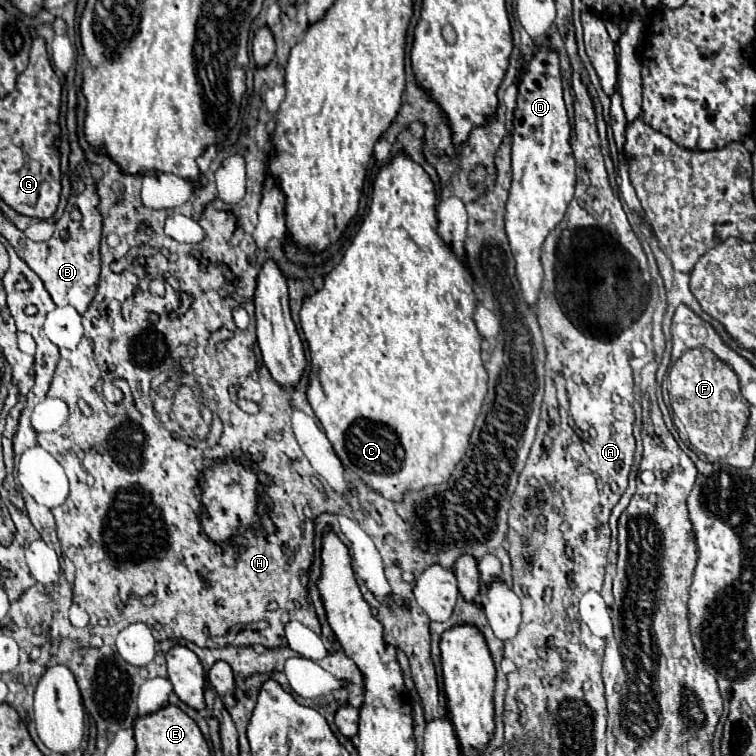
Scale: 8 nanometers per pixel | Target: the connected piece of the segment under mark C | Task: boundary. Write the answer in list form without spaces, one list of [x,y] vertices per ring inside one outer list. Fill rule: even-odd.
[[[404,153],[396,155],[388,165],[380,169],[380,173],[374,179],[374,197],[370,203],[370,211],[356,233],[354,241],[350,243],[348,251],[344,253],[338,267],[334,267],[332,273],[324,277],[324,287],[316,291],[312,297],[304,299],[304,305],[300,309],[300,325],[304,331],[304,337],[308,341],[310,349],[310,361],[312,361],[312,373],[310,373],[310,385],[308,385],[308,401],[314,409],[314,415],[322,423],[322,429],[326,437],[330,439],[336,455],[344,463],[348,471],[358,475],[368,487],[372,487],[376,493],[390,501],[402,501],[406,493],[420,491],[428,485],[438,485],[450,479],[456,463],[464,457],[470,433],[474,429],[474,421],[480,413],[486,389],[488,389],[488,375],[480,359],[480,333],[474,325],[474,309],[476,309],[476,295],[472,291],[472,277],[464,271],[462,261],[454,255],[450,247],[444,245],[444,241],[436,233],[436,193],[432,179],[426,175],[426,171],[408,159]]]

